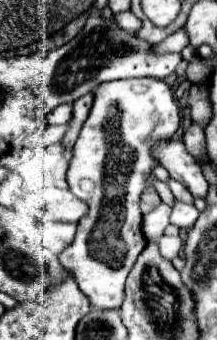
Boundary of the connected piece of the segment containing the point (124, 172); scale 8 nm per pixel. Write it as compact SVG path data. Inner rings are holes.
M140 77L108 81L94 89L94 103L74 143L74 153L66 175L70 191L88 205L88 213L86 217L82 217L82 221L78 221L74 241L58 255L62 265L74 273L74 279L80 291L88 297L92 309L120 309L122 305L126 277L132 265L136 263L138 255L146 247L146 237L140 229L142 225L140 199L148 187L154 187L150 181L152 169L158 165L158 159L154 157L154 147L158 147L162 141L170 141L178 125L180 111L172 95L172 89L164 79Z

